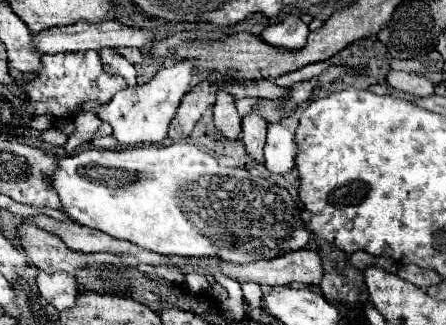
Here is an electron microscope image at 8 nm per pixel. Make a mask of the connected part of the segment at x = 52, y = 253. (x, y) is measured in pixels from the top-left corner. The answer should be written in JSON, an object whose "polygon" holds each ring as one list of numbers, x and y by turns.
{"polygon":[[24,221,24,225,18,229,18,239,22,243,24,253,28,255,28,261,42,269,44,273,68,273,74,275,76,269,96,263,122,263,120,257,112,253,78,253,70,251,56,235,46,233,38,229,36,225]]}

